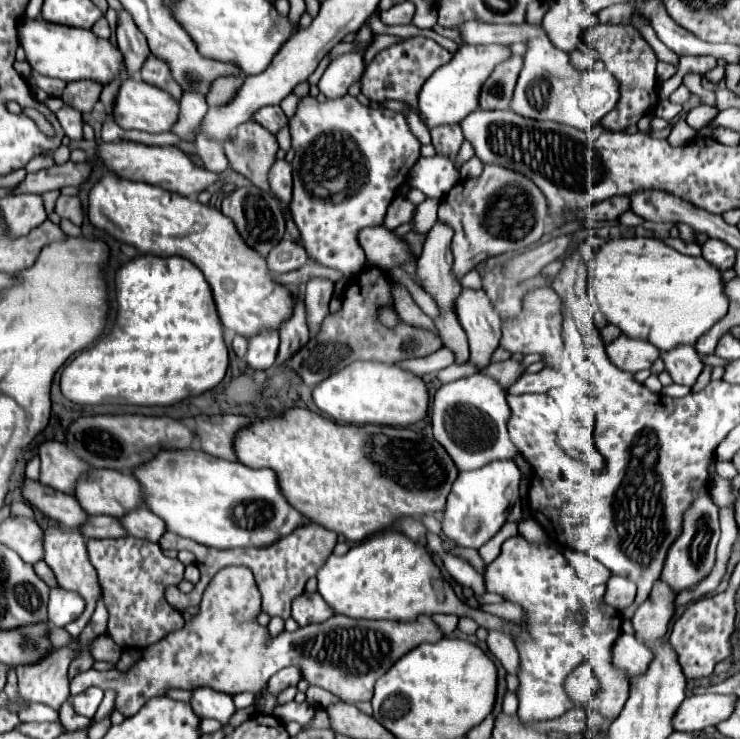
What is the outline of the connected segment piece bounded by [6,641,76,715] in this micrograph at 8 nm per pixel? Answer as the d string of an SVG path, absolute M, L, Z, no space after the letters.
M76 641L66 649L54 649L54 653L50 653L50 657L46 657L38 665L18 667L18 699L10 699L6 703L6 709L18 715L20 709L30 703L44 703L58 711L70 695L68 665L70 657L74 657L74 649Z

